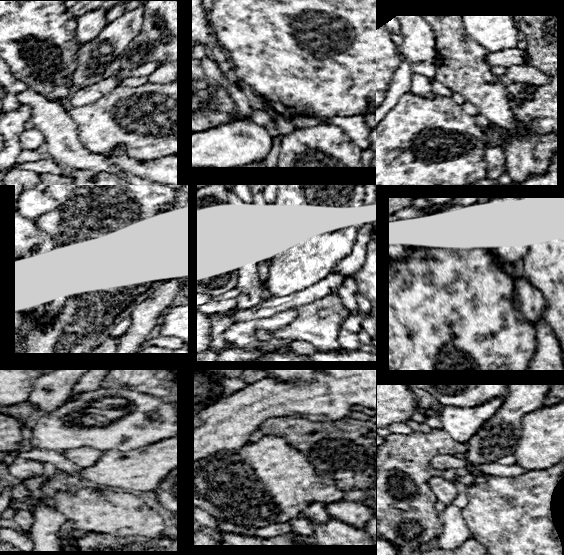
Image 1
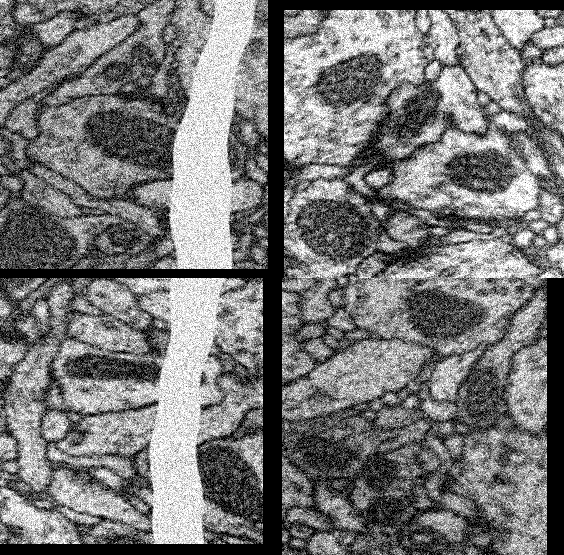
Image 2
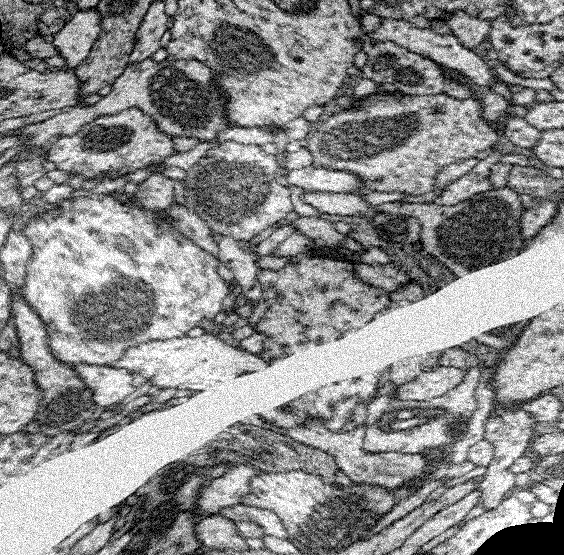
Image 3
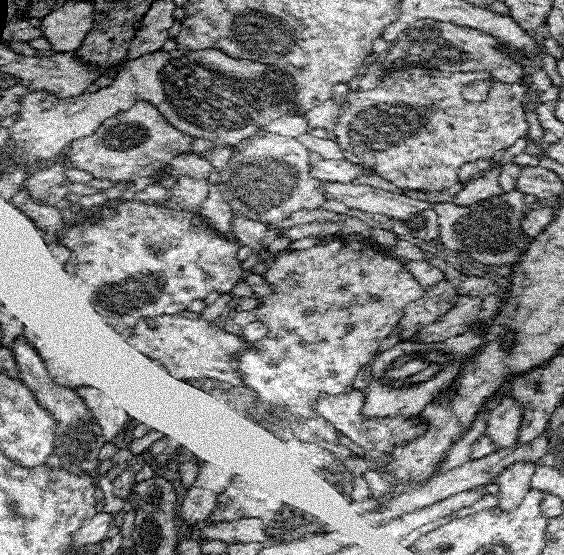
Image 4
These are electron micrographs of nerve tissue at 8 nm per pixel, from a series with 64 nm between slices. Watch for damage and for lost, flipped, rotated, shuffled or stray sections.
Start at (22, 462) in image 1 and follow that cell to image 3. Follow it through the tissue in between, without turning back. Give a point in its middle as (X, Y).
(523, 465)

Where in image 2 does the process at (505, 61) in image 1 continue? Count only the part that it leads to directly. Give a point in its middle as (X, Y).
(549, 37)

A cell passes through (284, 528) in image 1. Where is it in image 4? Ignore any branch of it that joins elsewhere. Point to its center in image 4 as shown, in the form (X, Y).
(239, 552)

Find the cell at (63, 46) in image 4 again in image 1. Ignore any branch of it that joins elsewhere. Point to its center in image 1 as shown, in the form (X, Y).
(493, 29)

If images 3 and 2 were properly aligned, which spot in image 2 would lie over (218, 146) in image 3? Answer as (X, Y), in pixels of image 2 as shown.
(344, 183)

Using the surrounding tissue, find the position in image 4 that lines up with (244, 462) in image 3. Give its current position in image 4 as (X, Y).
(212, 470)

